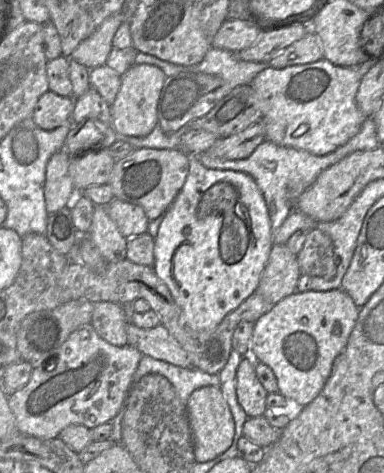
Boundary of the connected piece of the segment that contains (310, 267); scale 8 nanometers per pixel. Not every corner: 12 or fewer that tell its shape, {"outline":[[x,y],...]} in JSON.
{"outline":[[318,228],[297,254],[301,274],[332,280],[334,245]]}

